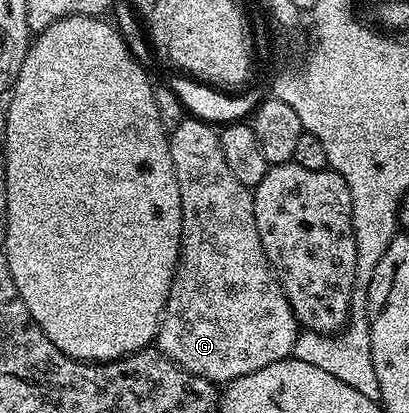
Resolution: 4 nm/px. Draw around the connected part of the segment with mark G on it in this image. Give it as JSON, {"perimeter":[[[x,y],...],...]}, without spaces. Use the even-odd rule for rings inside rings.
{"perimeter":[[[184,116],[180,125],[170,130],[171,154],[173,155],[173,167],[177,175],[177,187],[181,187],[181,211],[183,212],[183,242],[179,248],[179,266],[175,269],[175,278],[169,291],[167,306],[163,309],[163,316],[159,319],[159,332],[157,334],[157,348],[173,363],[177,363],[185,371],[189,371],[198,377],[204,377],[212,383],[226,383],[236,381],[241,375],[253,375],[253,371],[261,371],[261,367],[269,367],[269,363],[283,361],[292,356],[295,344],[301,332],[299,320],[293,315],[293,307],[285,295],[285,291],[279,285],[274,269],[267,261],[265,251],[261,247],[261,235],[257,235],[257,219],[253,215],[253,193],[248,186],[241,183],[229,171],[229,163],[225,163],[225,154],[221,151],[221,139],[219,129],[214,124],[207,124],[197,118]]]}

